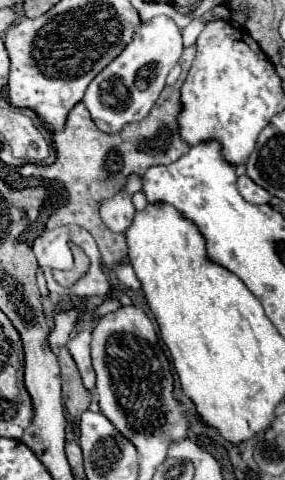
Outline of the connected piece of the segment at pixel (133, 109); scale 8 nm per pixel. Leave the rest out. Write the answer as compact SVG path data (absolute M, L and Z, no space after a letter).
M154 16L142 22L134 40L124 48L118 60L110 62L88 86L82 102L90 110L94 124L108 134L116 134L128 122L140 122L154 102L158 100L162 88L166 86L166 76L178 64L182 56L182 34L170 16Z

